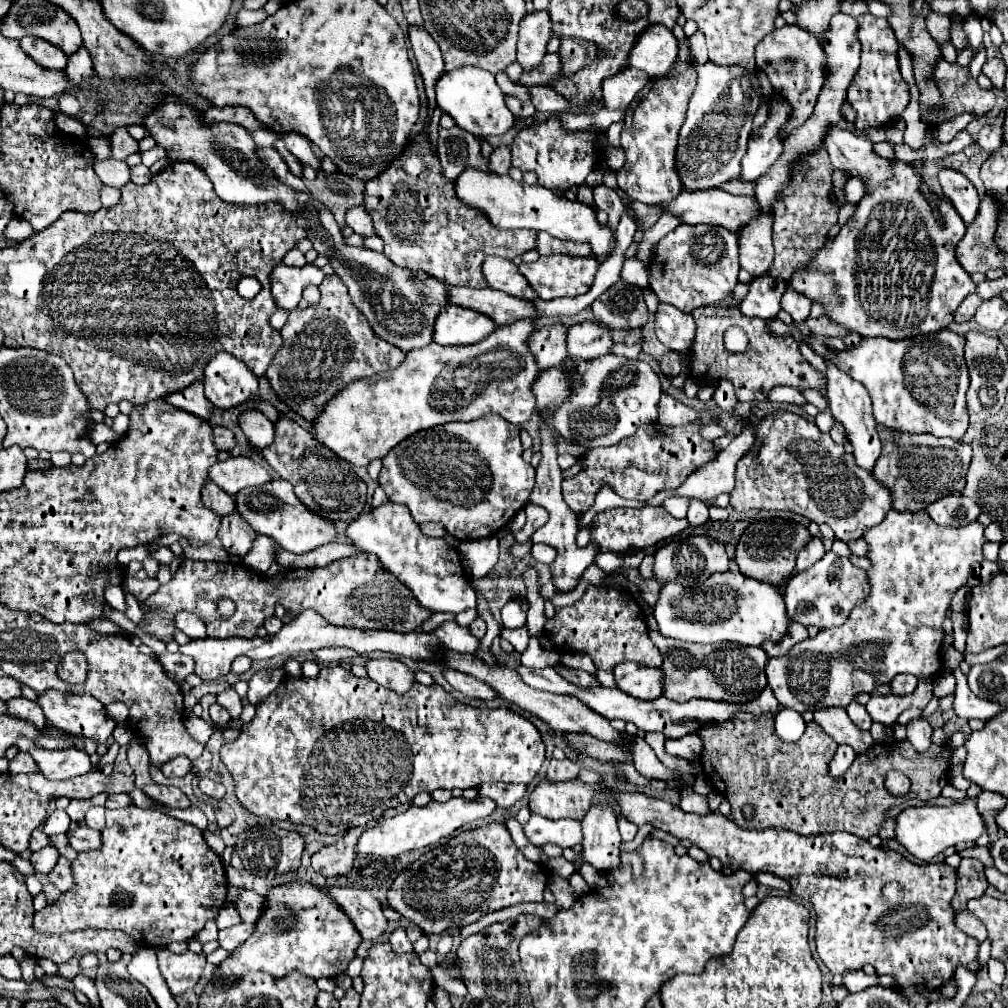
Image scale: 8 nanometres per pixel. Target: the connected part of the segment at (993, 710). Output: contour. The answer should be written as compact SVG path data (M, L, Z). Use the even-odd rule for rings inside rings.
M961 670L953 672L953 676L957 678L957 688L955 688L955 700L953 700L953 712L965 720L971 718L979 718L979 720L989 720L993 718L1001 706L993 704L993 702L985 702L979 696L975 696L967 684L967 678Z

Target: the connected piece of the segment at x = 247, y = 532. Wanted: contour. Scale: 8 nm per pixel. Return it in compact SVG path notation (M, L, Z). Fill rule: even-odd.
M233 512L231 516L221 518L219 540L221 540L221 546L233 556L243 558L253 548L253 542L257 536L259 534L255 530L251 530L251 526L245 522L245 518L241 518L241 514Z

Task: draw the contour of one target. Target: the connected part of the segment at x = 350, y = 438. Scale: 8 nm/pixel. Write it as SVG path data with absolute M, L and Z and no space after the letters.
M517 320L511 326L499 326L491 336L487 336L479 344L471 346L439 346L431 344L419 350L407 352L405 362L393 372L383 372L371 378L361 378L351 382L343 392L339 392L331 402L327 402L323 414L313 424L317 440L333 450L339 458L355 466L367 466L375 458L383 458L393 446L397 446L403 438L427 430L431 426L447 424L447 422L471 422L475 418L483 418L487 414L497 414L511 424L521 426L535 412L535 396L529 386L539 368L527 350L527 338L533 330L531 320Z

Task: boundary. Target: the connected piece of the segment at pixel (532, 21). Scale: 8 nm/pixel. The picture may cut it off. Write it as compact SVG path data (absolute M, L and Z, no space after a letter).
M545 10L527 14L523 18L517 46L517 62L523 66L523 70L537 68L537 64L547 54L547 42L551 36L551 18Z

